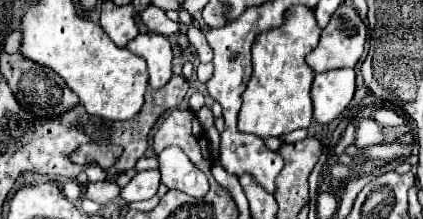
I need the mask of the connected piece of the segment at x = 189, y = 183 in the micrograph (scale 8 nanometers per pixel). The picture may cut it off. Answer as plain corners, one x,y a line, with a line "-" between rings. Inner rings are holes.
168,146
166,150
162,150
158,154
160,160
160,174
162,174
162,182
168,188
176,188
182,190
194,198
204,198
208,192
208,178
204,176
204,172
200,172
200,168
196,168
188,156
176,148
176,146

